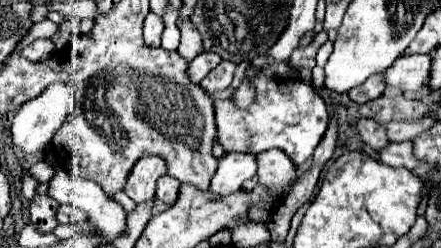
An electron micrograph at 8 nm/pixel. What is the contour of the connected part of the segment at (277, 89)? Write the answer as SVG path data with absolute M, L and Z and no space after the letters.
M253 65L247 67L245 71L247 77L253 77L253 87L255 87L255 101L249 109L239 109L231 99L217 99L215 101L215 123L217 123L217 143L223 147L225 153L239 151L239 153L263 153L269 149L281 149L293 163L295 167L303 165L323 139L327 125L329 125L329 109L327 103L319 97L319 93L301 81L291 81L291 79L271 79L267 75L261 75L255 71Z

